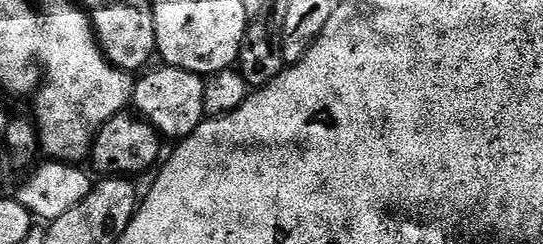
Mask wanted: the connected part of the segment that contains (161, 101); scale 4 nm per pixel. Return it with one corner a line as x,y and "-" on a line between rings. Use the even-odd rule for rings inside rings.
162,64
160,68
150,68
148,72
141,75
146,77
136,78
133,86
132,108
149,124
154,125
162,138
184,139
193,134
202,121
206,120
204,109
206,78
200,73
183,71
174,65

